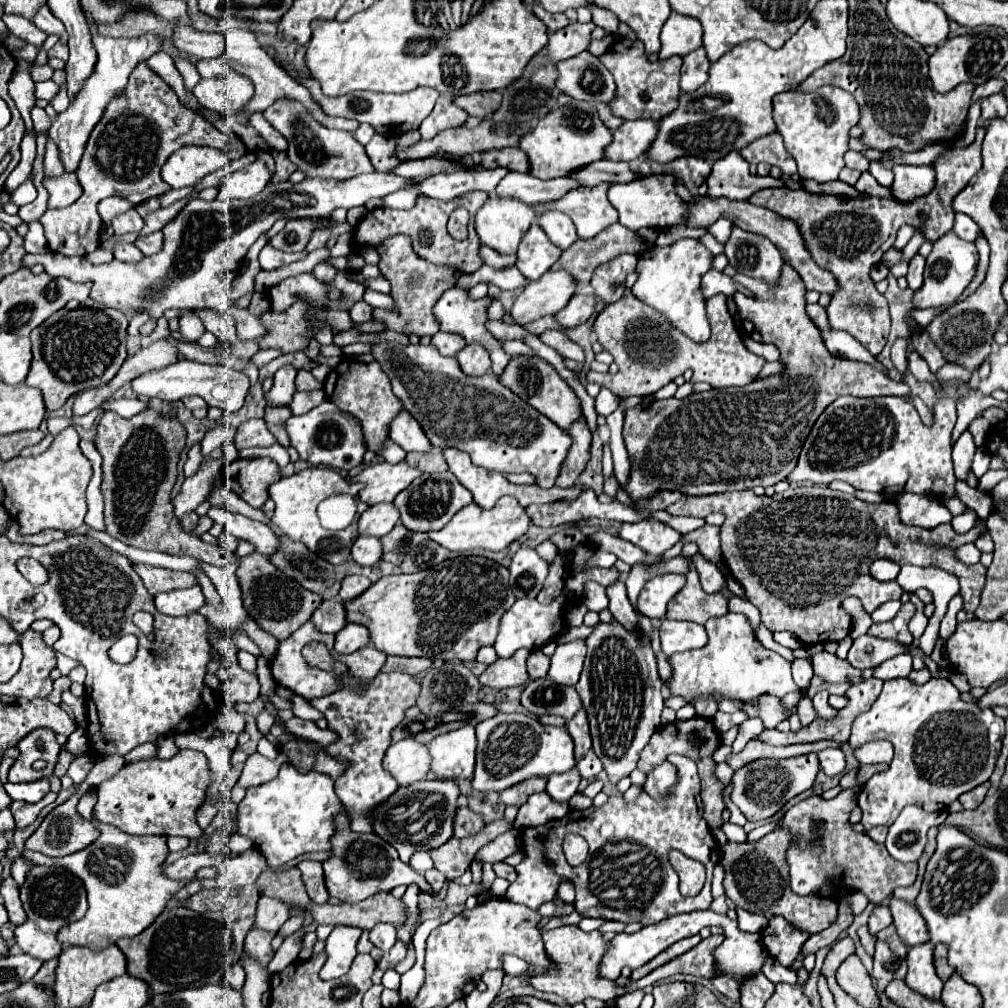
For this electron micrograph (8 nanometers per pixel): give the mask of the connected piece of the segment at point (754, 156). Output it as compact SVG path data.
M769 134L765 138L759 138L757 142L751 142L747 148L739 150L739 154L749 162L749 164L759 164L767 162L771 166L779 166L785 176L791 176L797 172L797 164L789 156L789 152L783 146L781 134Z

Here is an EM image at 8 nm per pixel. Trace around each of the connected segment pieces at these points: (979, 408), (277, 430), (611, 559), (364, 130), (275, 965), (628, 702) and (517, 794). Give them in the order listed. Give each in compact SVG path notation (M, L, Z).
M971 390L965 396L957 398L957 424L952 431L952 441L955 442L967 430L969 422L975 420L977 416L981 416L983 410L987 410L989 406L999 406L997 400L993 400L991 396L983 396L979 390Z
M277 408L277 410L265 410L265 424L269 428L269 432L277 438L277 442L281 446L289 446L289 436L285 432L285 422L291 416L289 408Z
M597 550L597 554L593 556L593 564L595 566L601 566L601 568L611 568L615 562L617 562L615 554L605 552L605 550Z
M359 124L359 128L355 130L355 140L365 146L365 144L371 140L373 134L375 134L375 130L373 130L369 124Z
M297 930L295 934L291 934L291 936L285 938L285 942L281 944L281 948L275 952L273 960L269 962L269 972L271 974L277 972L277 970L283 970L283 966L287 966L287 964L291 964L291 962L297 960L297 954L301 950L303 936L305 936L305 932L303 930Z
M639 614L639 618L645 638L633 638L633 634L625 634L617 622L597 624L593 634L587 638L589 650L581 678L575 686L589 716L593 752L603 762L603 768L613 784L635 770L639 752L645 748L651 734L661 726L663 682L657 678L655 654L649 644L653 626L645 616Z
M535 778L535 780L525 780L525 782L519 782L517 786L511 786L507 790L501 792L501 800L509 806L523 806L527 796L533 794L533 792L541 792L543 790L543 778Z

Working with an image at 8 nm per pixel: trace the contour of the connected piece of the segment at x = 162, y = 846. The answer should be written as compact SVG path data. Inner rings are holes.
M97 820L93 822L101 830L101 836L81 852L63 858L49 858L39 852L23 850L25 860L33 864L65 866L85 882L89 910L85 918L59 930L59 942L63 946L105 948L115 944L119 938L137 936L163 912L171 892L177 892L187 884L187 880L171 880L163 872L163 862L169 854L165 836L131 836L117 830L115 826L101 824Z

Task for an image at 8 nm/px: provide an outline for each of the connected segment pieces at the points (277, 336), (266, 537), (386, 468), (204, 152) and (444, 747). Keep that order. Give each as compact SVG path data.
M295 302L283 312L265 312L261 320L269 328L269 332L259 340L259 346L279 348L283 352L303 350L313 338L313 332L307 328L305 322L305 312L307 306L303 302Z
M211 508L207 512L207 516L213 522L225 526L233 538L253 544L255 552L259 552L263 556L271 556L281 548L281 540L273 534L273 530L269 526L265 526L261 522L253 522L241 514L231 514L223 508Z
M407 462L371 464L355 476L355 482L365 484L365 490L359 492L359 500L369 506L379 502L393 502L395 496L419 476L421 472L411 468Z
M183 146L161 168L161 178L171 188L195 186L203 176L219 170L229 160L221 150L213 150L207 146Z
M471 724L439 734L427 746L433 756L431 770L435 772L437 778L461 780L473 776L477 738L475 728Z

